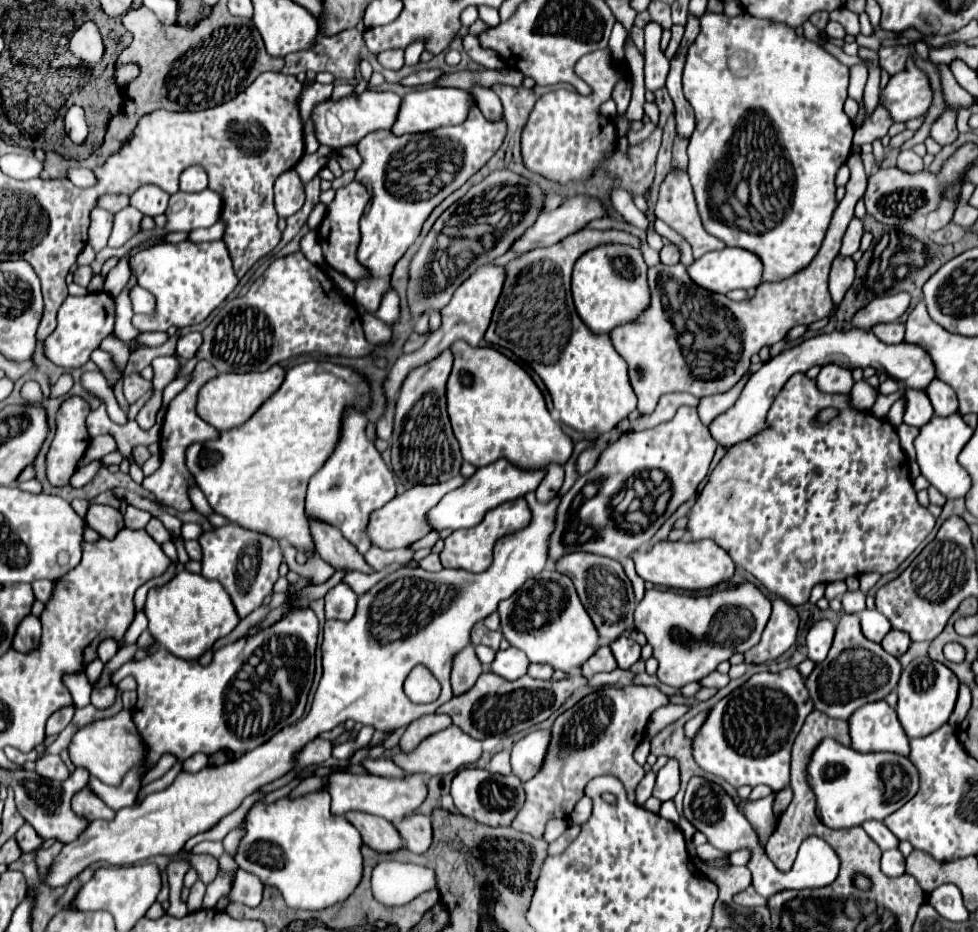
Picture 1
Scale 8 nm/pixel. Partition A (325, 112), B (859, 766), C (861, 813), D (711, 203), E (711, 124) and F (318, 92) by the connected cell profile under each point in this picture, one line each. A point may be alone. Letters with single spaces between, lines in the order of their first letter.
A
B C
D E
F

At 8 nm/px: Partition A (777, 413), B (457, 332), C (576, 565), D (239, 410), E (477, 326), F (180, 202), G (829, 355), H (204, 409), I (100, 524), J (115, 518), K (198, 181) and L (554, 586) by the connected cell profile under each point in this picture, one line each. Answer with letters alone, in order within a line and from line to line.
A
B E
C
D H
F
G
I J
K
L

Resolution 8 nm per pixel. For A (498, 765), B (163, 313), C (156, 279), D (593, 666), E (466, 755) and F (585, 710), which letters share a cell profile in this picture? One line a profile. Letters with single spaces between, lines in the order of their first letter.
A
B C
D
E
F

